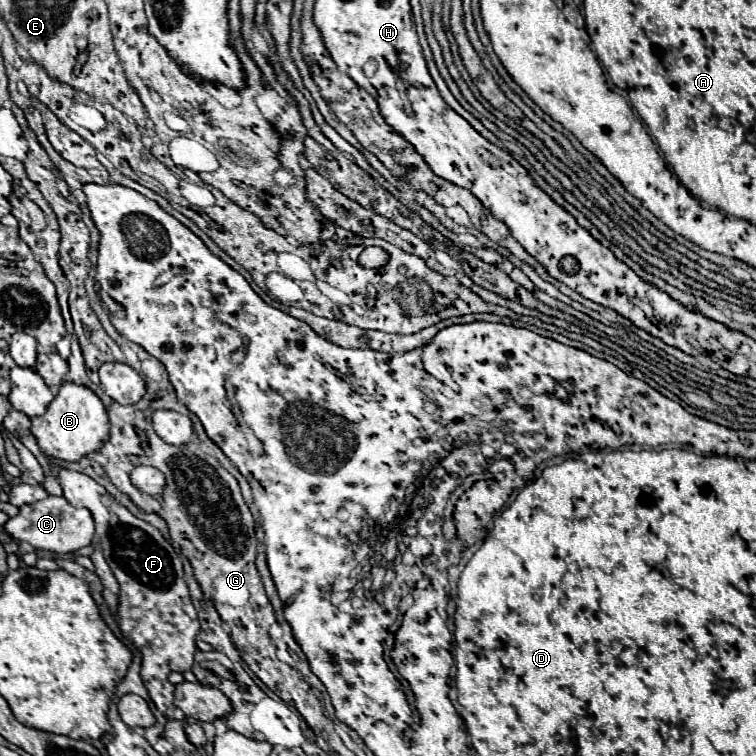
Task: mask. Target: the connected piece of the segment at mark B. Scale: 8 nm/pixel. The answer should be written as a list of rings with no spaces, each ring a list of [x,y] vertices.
[[[65,382],[55,400],[49,404],[47,412],[31,418],[31,434],[49,458],[77,462],[89,452],[101,450],[101,446],[109,440],[109,418],[95,392],[91,392],[87,386]]]

